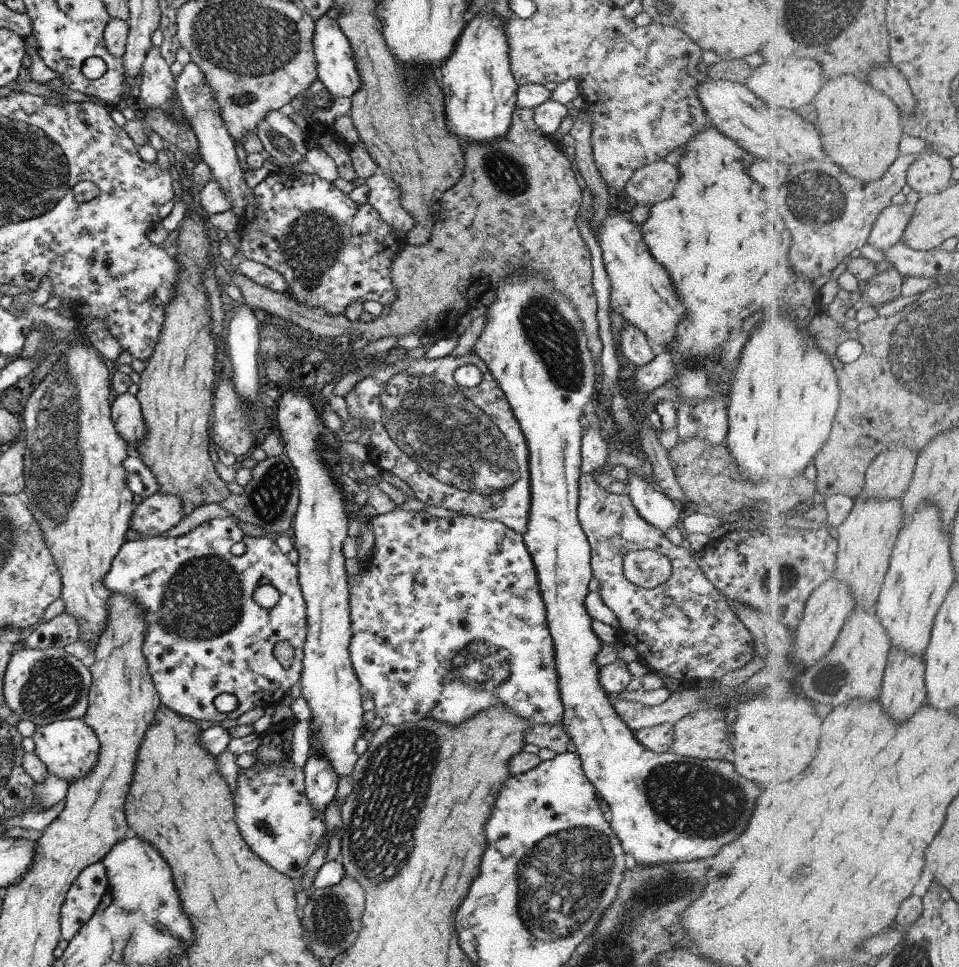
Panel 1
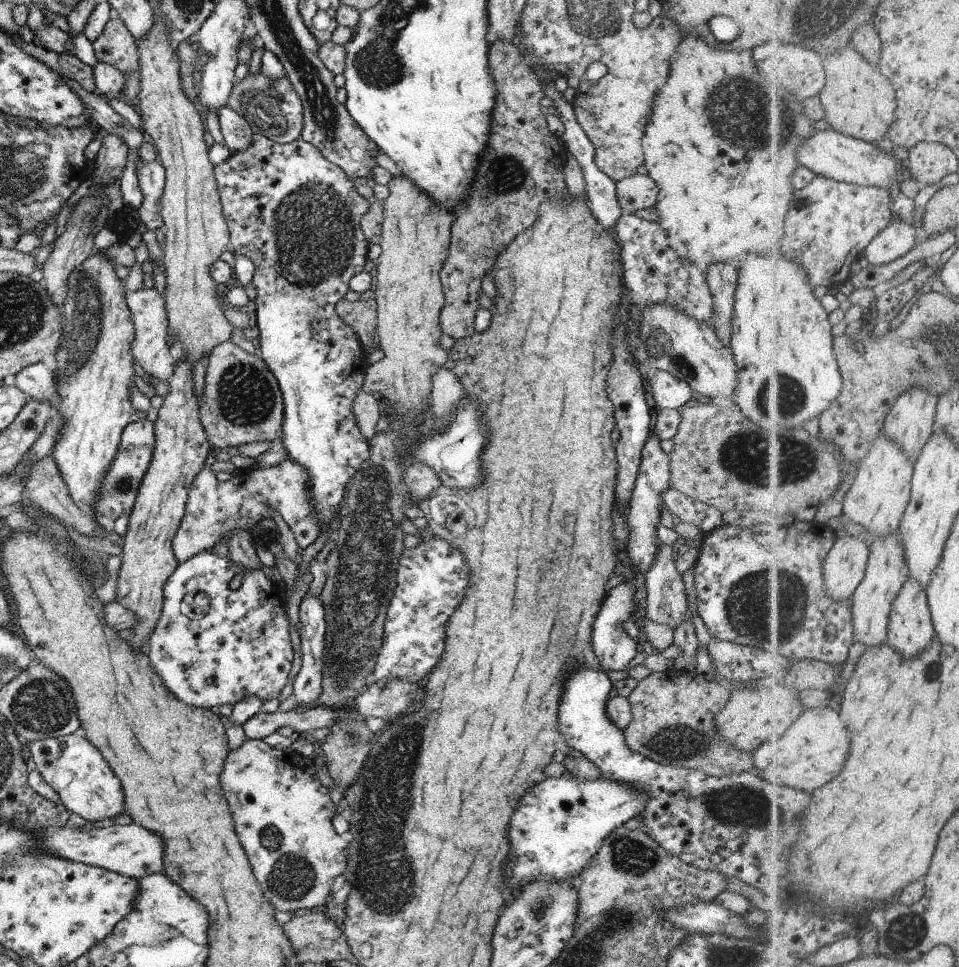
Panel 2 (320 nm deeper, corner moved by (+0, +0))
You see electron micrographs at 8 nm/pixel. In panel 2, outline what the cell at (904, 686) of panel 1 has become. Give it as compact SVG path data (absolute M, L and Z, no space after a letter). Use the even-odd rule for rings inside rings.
M910 576L900 590L900 594L897 595L892 608L887 642L901 652L906 659L911 659L921 650L925 650L927 644L935 640L936 629L926 588L917 579Z

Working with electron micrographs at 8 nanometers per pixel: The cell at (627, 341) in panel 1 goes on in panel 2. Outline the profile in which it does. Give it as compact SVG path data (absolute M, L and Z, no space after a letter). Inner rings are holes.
M655 371L645 380L647 395L653 409L680 410L685 404L697 400L686 382L671 376L665 371Z

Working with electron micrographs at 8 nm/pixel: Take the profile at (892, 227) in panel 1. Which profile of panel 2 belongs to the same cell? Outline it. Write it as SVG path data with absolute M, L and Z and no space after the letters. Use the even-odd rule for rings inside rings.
M894 221L883 232L880 232L864 250L869 265L879 266L897 260L906 255L915 246L917 232L911 221Z

